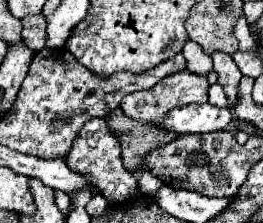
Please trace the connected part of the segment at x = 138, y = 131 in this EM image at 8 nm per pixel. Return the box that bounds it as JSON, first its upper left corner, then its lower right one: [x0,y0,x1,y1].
[105,108,175,176]

